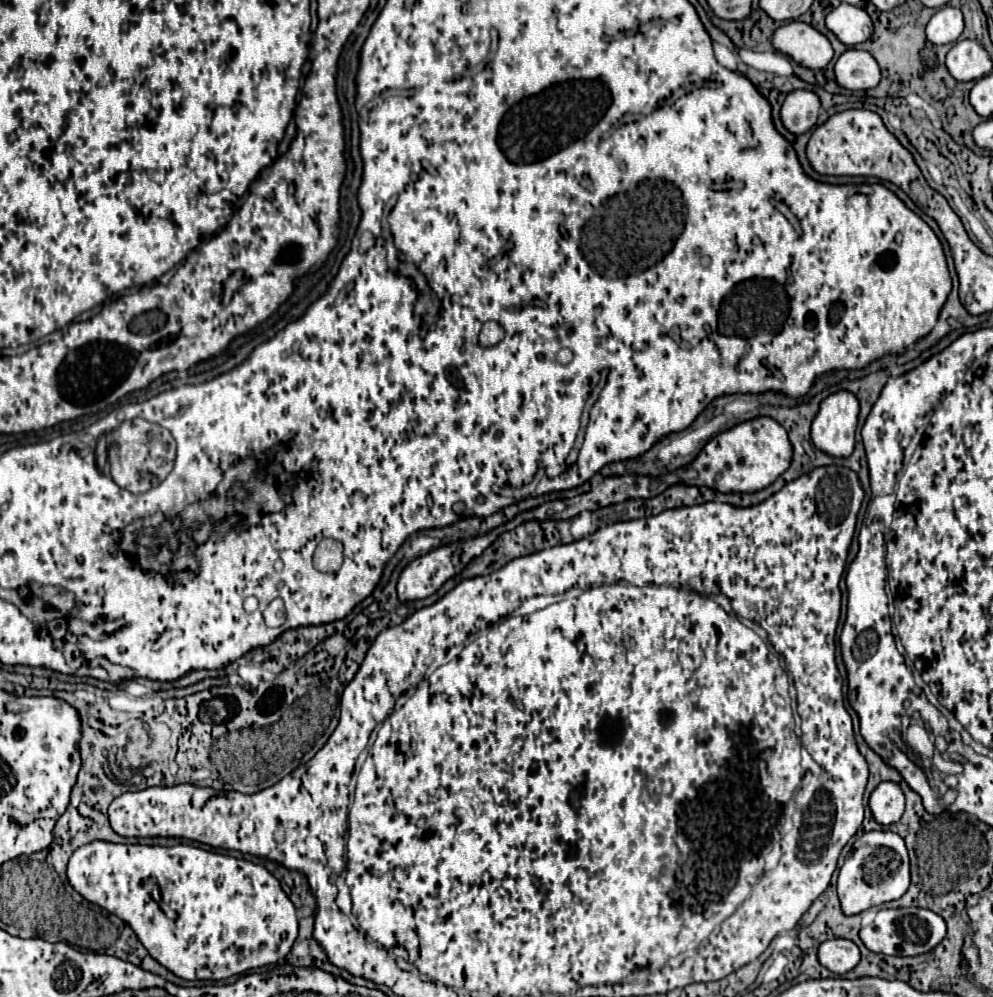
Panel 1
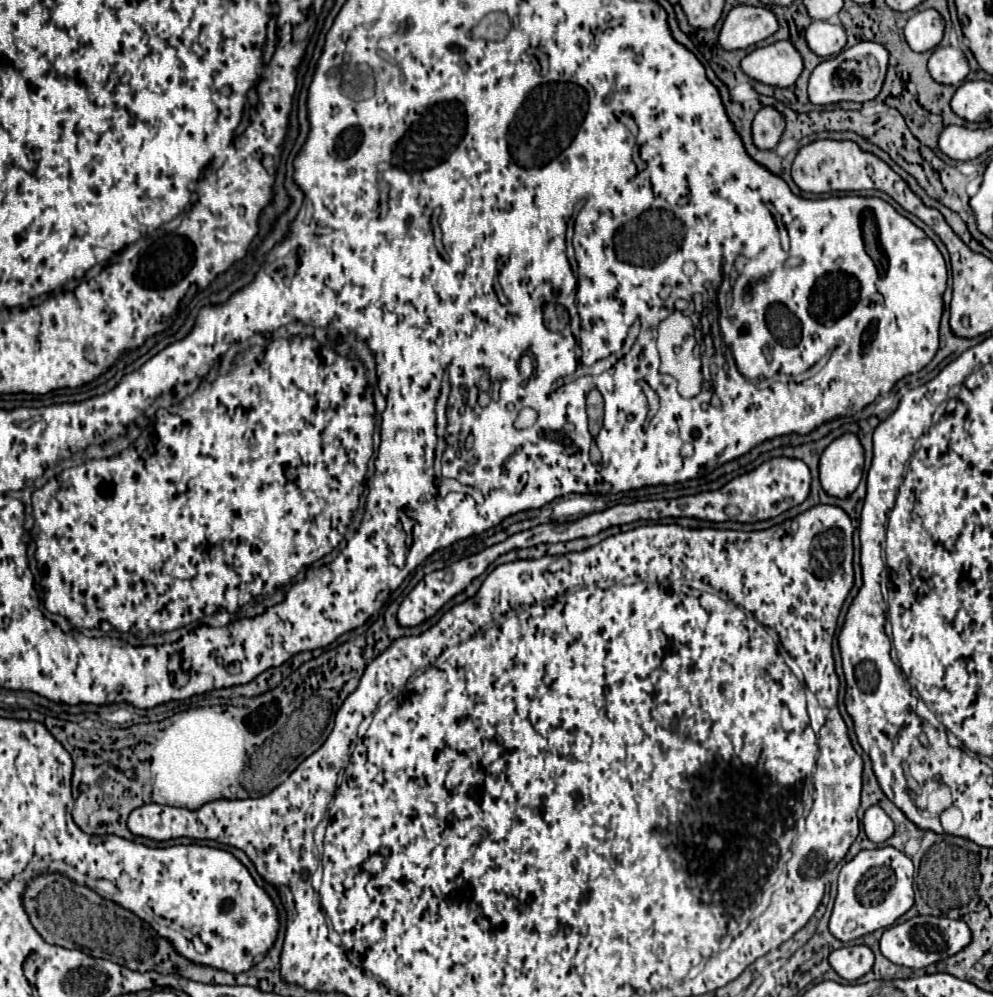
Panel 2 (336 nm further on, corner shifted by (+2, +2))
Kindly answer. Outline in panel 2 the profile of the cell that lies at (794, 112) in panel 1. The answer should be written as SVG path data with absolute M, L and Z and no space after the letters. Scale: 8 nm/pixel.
M763 107L757 111L753 125L753 143L759 149L775 149L781 133L785 131L785 117L781 117L781 113L777 113L777 109L773 107Z

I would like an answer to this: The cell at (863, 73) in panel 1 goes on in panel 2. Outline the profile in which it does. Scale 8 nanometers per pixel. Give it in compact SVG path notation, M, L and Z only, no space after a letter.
M863 41L863 43L857 43L857 45L841 51L835 57L821 61L813 69L811 79L809 79L809 87L807 87L809 101L815 105L831 105L831 103L839 103L839 101L865 103L865 101L875 99L879 95L883 79L885 79L887 59L889 59L889 53L885 51L883 45Z

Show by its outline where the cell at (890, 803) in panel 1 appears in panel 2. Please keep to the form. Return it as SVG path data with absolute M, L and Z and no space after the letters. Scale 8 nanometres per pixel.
M873 805L865 811L863 829L873 843L885 843L893 835L893 821L879 805Z

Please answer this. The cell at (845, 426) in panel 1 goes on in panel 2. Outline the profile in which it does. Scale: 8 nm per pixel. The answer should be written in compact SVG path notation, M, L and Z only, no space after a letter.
M851 433L835 439L819 461L821 485L827 495L847 499L863 475L863 447Z

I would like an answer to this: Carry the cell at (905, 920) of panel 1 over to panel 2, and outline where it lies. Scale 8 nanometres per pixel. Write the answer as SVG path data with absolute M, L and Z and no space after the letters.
M913 917L905 923L889 927L881 937L881 953L903 967L921 969L931 963L943 961L971 943L971 929L965 921L955 921L947 917Z

